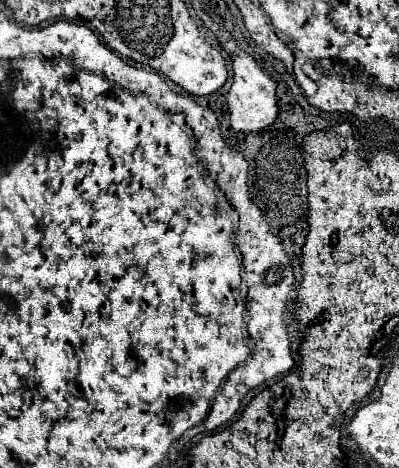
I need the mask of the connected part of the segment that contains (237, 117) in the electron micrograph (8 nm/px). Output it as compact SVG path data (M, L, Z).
M207 20L205 24L209 28L209 32L217 38L219 46L229 52L231 56L231 68L233 68L233 84L231 84L231 90L227 92L227 108L229 108L229 120L231 120L231 130L235 132L243 132L243 134L249 134L249 132L257 132L257 130L263 130L267 126L271 126L277 118L277 96L275 96L275 82L255 64L255 60L245 54L231 38L229 34L219 26L215 24L213 20Z

